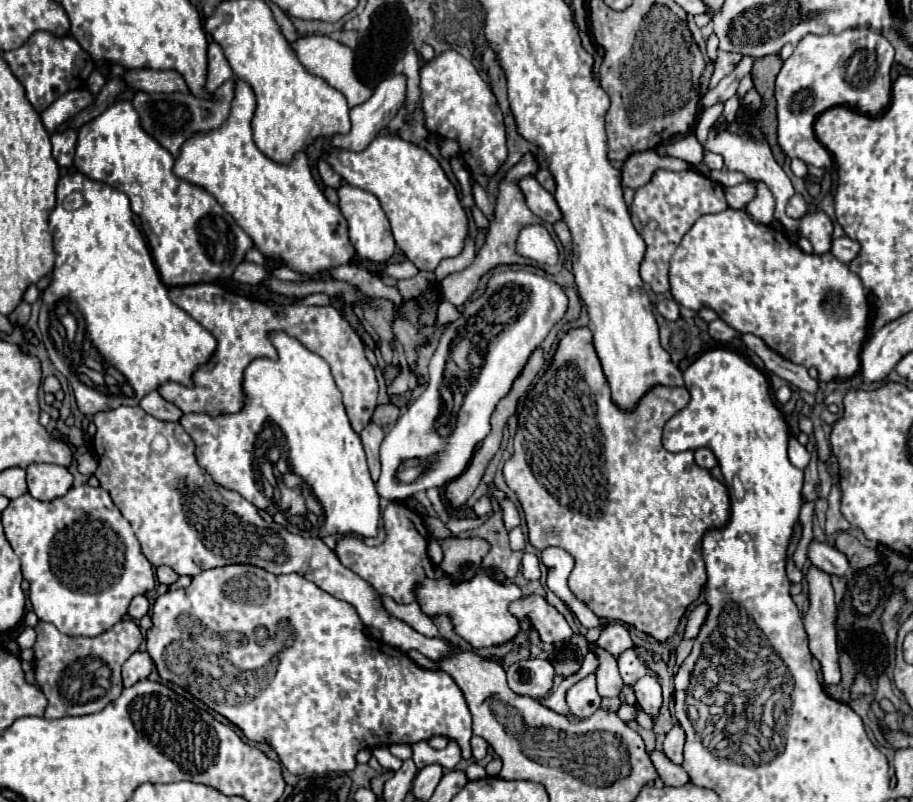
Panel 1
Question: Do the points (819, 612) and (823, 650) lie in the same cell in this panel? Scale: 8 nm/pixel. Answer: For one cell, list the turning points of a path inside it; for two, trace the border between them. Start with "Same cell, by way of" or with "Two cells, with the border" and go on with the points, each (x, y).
Same cell, by way of (826, 631)

